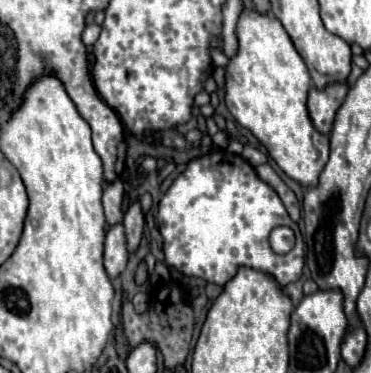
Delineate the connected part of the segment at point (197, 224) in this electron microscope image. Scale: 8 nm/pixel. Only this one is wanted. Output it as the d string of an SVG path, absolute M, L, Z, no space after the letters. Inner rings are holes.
M225 149L187 163L187 169L161 197L157 223L163 235L165 265L187 277L199 277L225 287L239 267L249 267L269 275L279 287L287 287L303 273L305 245L297 223L291 221L277 191L259 179L243 157ZM279 225L291 227L297 235L295 247L285 255L275 253L269 245L269 235Z

